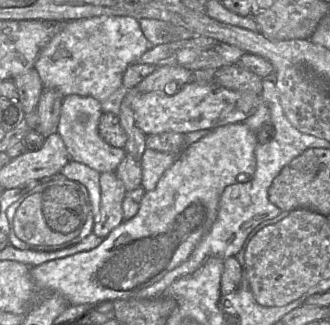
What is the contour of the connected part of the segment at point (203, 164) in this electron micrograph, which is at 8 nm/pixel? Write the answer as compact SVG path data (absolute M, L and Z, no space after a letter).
M244 122L226 124L211 130L206 136L200 140L189 144L176 158L173 165L162 175L156 188L148 191L143 196L138 213L129 220L124 220L119 226L110 232L110 234L103 240L103 242L96 248L76 253L61 259L55 259L46 263L31 267L31 276L39 290L47 291L49 293L56 293L63 296L70 305L79 304L101 304L102 302L113 302L118 299L134 297L136 293L163 278L167 273L185 262L202 238L209 232L214 224L219 207L219 199L223 190L231 184L237 182L245 182L250 180L256 169L255 149L257 146L256 132L252 131Z

